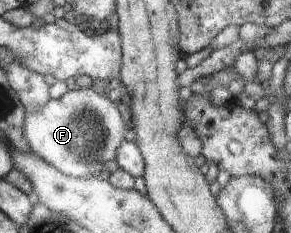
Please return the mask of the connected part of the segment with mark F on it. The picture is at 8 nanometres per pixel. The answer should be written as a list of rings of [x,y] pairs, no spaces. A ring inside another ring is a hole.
[[[94,88],[68,91],[61,99],[50,100],[46,108],[27,113],[26,138],[32,151],[58,170],[74,178],[91,177],[118,158],[118,152],[126,141],[126,132],[132,127],[122,113],[119,103],[108,94],[99,94]]]

